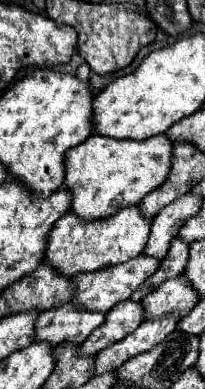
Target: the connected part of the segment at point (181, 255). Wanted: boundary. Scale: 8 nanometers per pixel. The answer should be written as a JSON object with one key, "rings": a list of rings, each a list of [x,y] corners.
{"rings":[[[174,238],[170,242],[170,250],[166,258],[160,262],[160,268],[148,278],[150,288],[156,288],[170,278],[178,278],[184,272],[186,262],[188,262],[188,244],[180,242],[180,238]]]}

